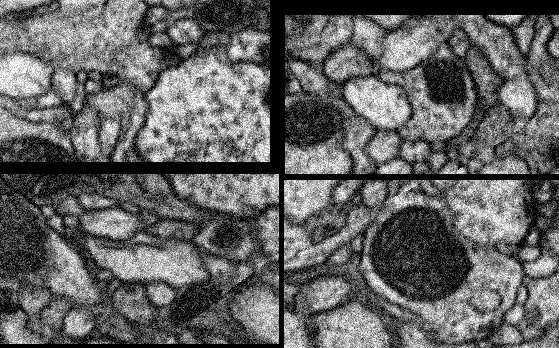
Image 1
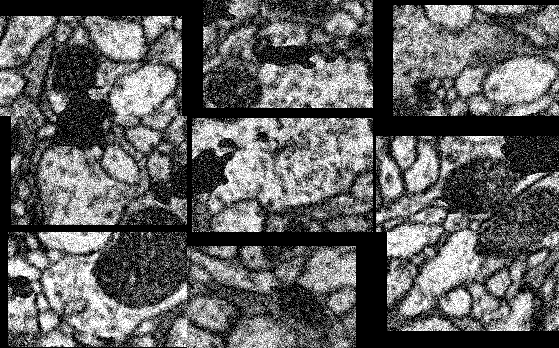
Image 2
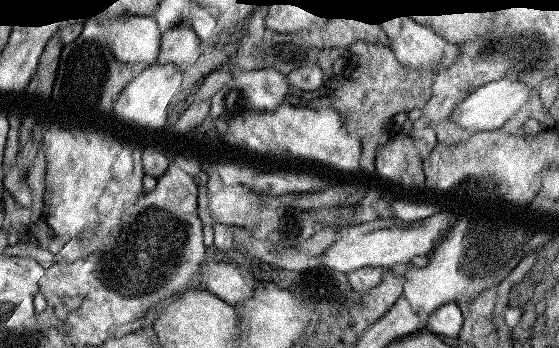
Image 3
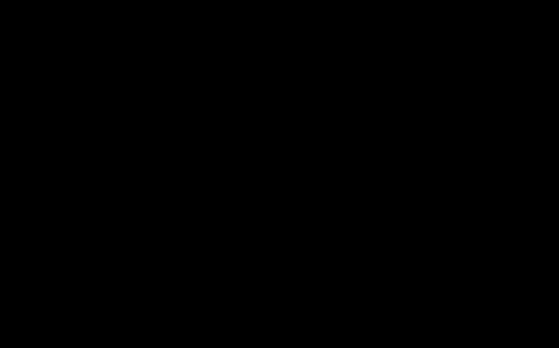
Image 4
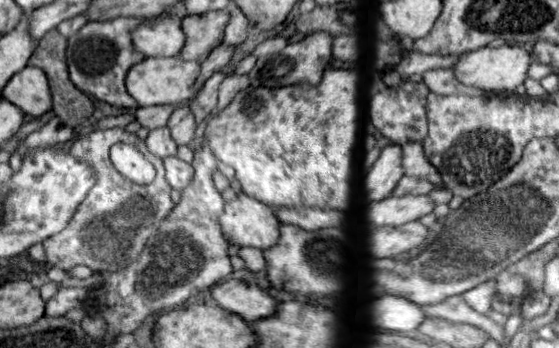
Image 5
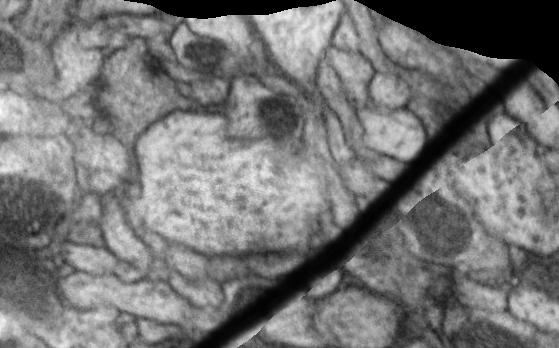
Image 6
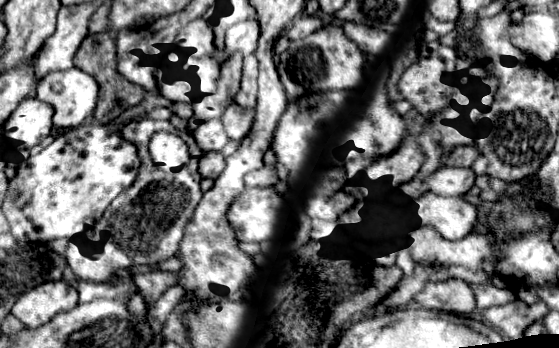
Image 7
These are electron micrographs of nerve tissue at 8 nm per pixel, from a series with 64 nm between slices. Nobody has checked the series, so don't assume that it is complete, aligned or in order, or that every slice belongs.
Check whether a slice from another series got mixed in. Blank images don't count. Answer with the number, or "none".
none

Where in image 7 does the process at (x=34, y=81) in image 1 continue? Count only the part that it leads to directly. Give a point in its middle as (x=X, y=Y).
(x=537, y=36)

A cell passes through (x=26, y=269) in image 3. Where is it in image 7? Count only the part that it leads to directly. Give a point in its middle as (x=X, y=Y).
(x=35, y=308)

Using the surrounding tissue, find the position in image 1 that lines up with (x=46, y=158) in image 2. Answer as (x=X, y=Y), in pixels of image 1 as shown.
(x=523, y=167)

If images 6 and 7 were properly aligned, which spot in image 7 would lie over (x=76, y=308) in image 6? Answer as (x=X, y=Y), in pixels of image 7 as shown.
(x=456, y=238)

